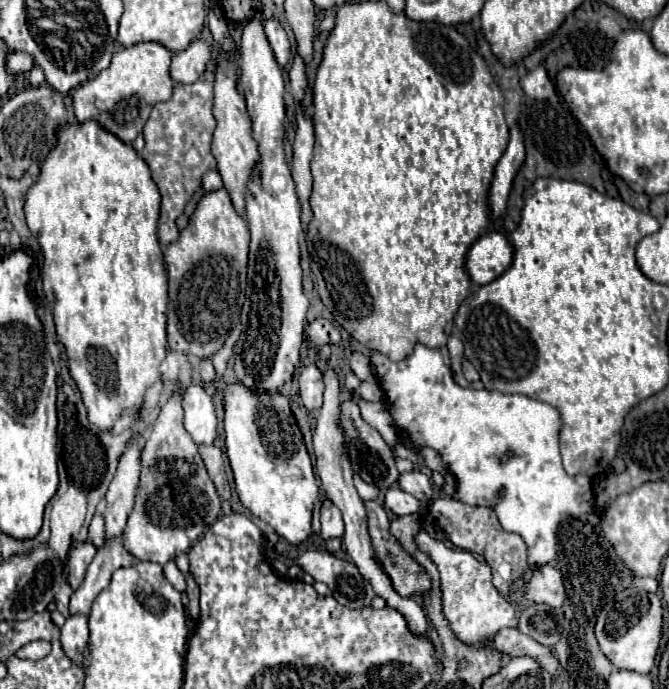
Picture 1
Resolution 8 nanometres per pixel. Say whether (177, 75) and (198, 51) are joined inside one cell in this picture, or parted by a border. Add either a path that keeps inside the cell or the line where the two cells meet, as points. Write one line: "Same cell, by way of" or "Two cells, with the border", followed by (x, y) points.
Same cell, by way of (187, 74)

